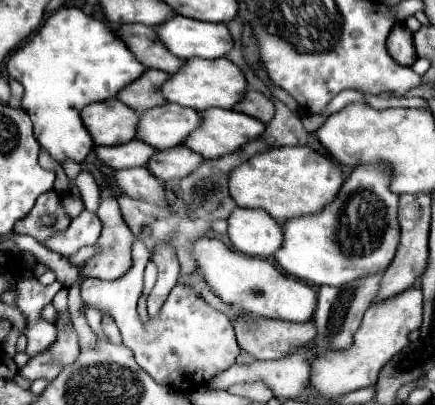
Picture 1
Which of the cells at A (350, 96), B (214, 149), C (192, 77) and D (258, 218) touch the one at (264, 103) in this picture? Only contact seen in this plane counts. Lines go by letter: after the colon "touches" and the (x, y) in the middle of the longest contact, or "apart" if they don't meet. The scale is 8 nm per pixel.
A: apart
B: touches (249, 115)
C: touches (242, 98)
D: apart

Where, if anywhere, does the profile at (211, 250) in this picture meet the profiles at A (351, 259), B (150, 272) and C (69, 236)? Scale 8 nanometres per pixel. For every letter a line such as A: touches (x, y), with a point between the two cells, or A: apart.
A: touches (292, 275)
B: apart
C: apart

